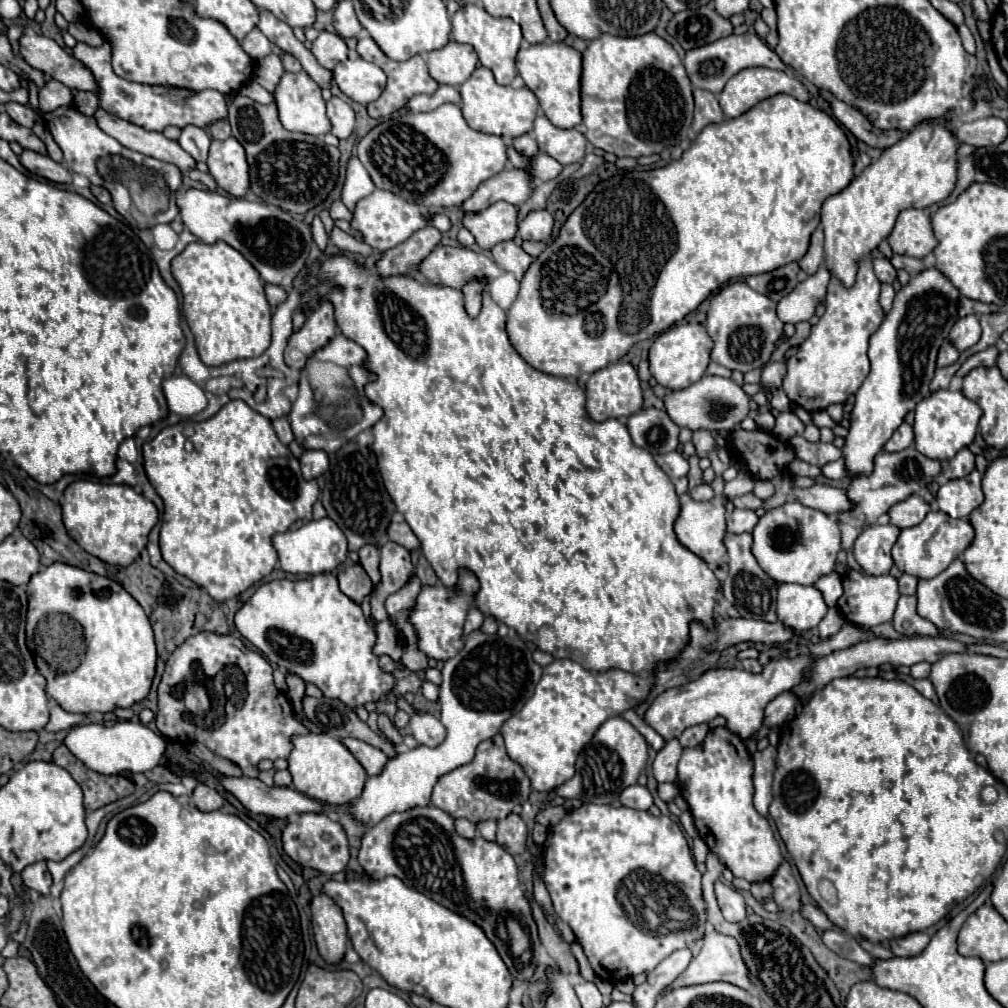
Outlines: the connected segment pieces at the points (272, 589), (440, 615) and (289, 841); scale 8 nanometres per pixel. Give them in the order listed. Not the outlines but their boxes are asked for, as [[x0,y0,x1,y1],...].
[[234,574,394,708],[408,568,478,660],[282,814,350,874]]

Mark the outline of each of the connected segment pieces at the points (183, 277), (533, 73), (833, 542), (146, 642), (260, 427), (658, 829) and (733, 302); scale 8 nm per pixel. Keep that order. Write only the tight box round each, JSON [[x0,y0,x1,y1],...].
[[172,242,272,366],[516,42,582,128],[752,500,840,586],[26,562,156,714],[142,400,318,600],[544,804,706,982],[706,282,784,372]]

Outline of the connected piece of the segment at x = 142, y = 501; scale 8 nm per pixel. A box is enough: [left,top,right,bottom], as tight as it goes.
[62,480,158,566]

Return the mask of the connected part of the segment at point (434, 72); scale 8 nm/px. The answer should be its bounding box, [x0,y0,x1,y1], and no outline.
[428,42,478,86]

